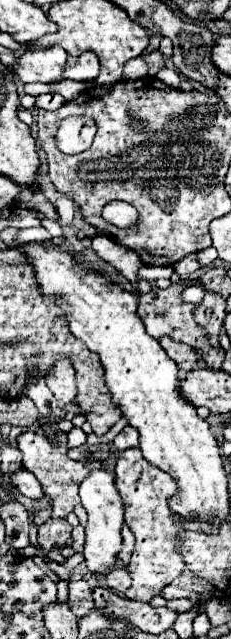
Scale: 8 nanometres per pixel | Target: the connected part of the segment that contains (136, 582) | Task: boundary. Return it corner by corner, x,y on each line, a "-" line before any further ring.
137,447
119,453
115,482
124,505
124,522
131,527
131,531
135,531
137,537
131,563
127,565
133,585
125,597
135,601
151,601
151,597
159,595
163,587
167,587
183,571
183,555
175,549
175,545
179,545
177,533
181,527
175,523
169,509
169,499
177,493
177,483
167,473
147,463

